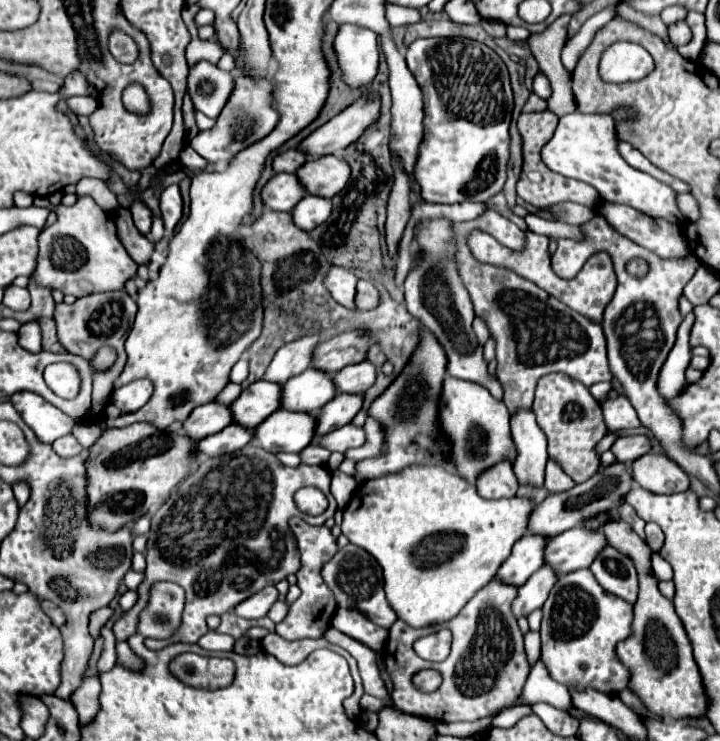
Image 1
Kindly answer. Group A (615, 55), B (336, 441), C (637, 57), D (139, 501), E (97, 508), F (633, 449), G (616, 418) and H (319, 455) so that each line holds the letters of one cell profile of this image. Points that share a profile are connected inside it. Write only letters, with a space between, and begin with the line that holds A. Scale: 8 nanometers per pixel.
A C
B
D E
F
G
H

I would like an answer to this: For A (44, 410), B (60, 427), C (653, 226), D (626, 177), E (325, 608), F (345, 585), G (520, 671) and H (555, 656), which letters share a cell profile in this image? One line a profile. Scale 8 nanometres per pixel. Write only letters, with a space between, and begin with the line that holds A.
A B
C
D
E
F
G
H

